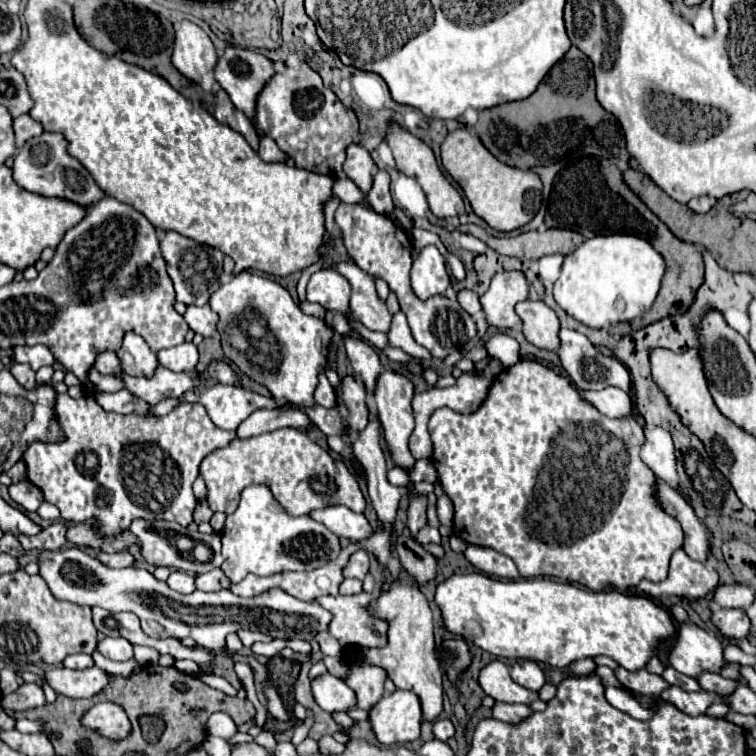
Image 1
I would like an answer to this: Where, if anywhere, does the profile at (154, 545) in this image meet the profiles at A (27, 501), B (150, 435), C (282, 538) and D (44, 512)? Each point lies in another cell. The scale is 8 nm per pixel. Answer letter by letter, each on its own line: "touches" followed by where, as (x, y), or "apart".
A: apart
B: touches (156, 519)
C: touches (221, 550)
D: apart

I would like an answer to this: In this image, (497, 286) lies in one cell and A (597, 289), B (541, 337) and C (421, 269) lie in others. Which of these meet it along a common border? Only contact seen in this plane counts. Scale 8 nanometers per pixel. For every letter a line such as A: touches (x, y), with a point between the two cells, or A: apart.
A: apart
B: touches (516, 311)
C: apart

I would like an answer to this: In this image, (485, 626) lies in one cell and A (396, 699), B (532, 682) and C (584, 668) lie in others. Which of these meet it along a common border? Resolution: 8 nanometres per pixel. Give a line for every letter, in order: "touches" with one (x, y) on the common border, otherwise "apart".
A: apart
B: touches (530, 659)
C: touches (578, 659)

